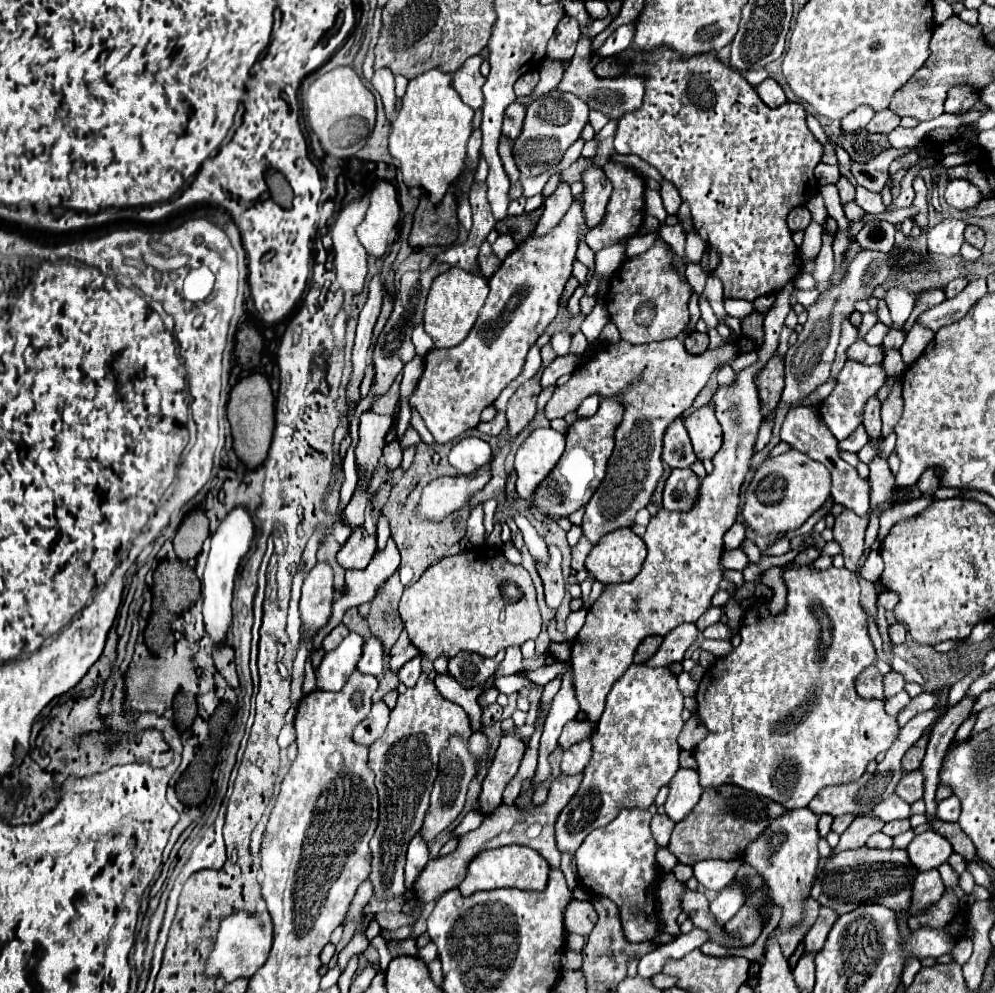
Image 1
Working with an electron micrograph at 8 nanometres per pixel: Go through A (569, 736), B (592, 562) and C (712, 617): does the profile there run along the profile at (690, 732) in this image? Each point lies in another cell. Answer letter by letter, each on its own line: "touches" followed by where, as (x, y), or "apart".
A: apart
B: apart
C: apart

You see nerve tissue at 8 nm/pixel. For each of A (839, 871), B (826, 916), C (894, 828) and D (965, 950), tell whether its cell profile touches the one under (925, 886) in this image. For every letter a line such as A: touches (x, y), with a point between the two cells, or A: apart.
A: touches (912, 891)
B: apart
C: apart
D: apart

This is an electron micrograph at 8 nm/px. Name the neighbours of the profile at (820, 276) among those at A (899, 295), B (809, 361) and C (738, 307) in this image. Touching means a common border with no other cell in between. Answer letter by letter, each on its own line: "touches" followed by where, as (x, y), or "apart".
A: apart
B: touches (826, 288)
C: apart

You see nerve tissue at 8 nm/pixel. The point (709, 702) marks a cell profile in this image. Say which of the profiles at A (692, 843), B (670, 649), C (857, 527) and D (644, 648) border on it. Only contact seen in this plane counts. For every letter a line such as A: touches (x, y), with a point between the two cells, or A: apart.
A: touches (749, 791)
B: apart
C: touches (850, 570)
D: apart

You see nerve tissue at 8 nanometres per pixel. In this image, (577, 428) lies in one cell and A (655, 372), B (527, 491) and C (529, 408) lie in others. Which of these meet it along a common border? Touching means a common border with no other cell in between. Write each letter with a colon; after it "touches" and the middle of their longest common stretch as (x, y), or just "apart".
A: touches (614, 441)
B: touches (551, 469)
C: apart

